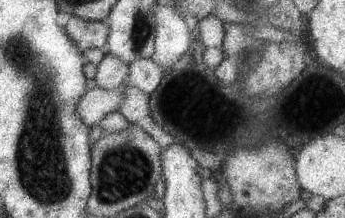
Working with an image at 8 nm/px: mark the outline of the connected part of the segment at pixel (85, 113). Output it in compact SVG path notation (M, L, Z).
M125 84L119 85L117 89L105 91L105 89L93 88L85 91L75 105L75 115L79 121L87 127L95 126L103 115L116 112L117 107L123 101L123 89Z

